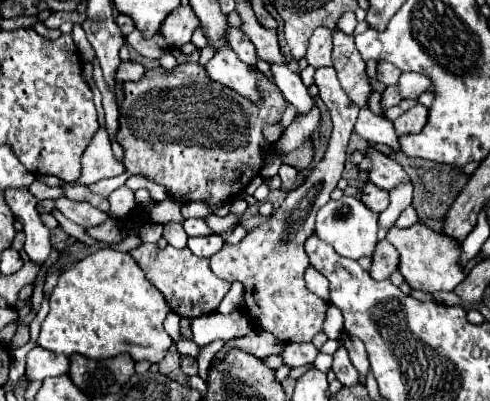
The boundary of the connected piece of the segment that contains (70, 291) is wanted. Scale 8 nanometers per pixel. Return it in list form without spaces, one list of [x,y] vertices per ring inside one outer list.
[[[110,247],[98,249],[60,275],[58,285],[54,287],[50,297],[50,313],[42,321],[38,345],[62,355],[80,353],[92,359],[104,359],[114,357],[118,353],[130,353],[136,361],[148,359],[152,363],[160,363],[168,347],[172,345],[170,335],[162,327],[162,321],[168,311],[170,307],[164,295],[146,279],[140,265],[128,253]]]

